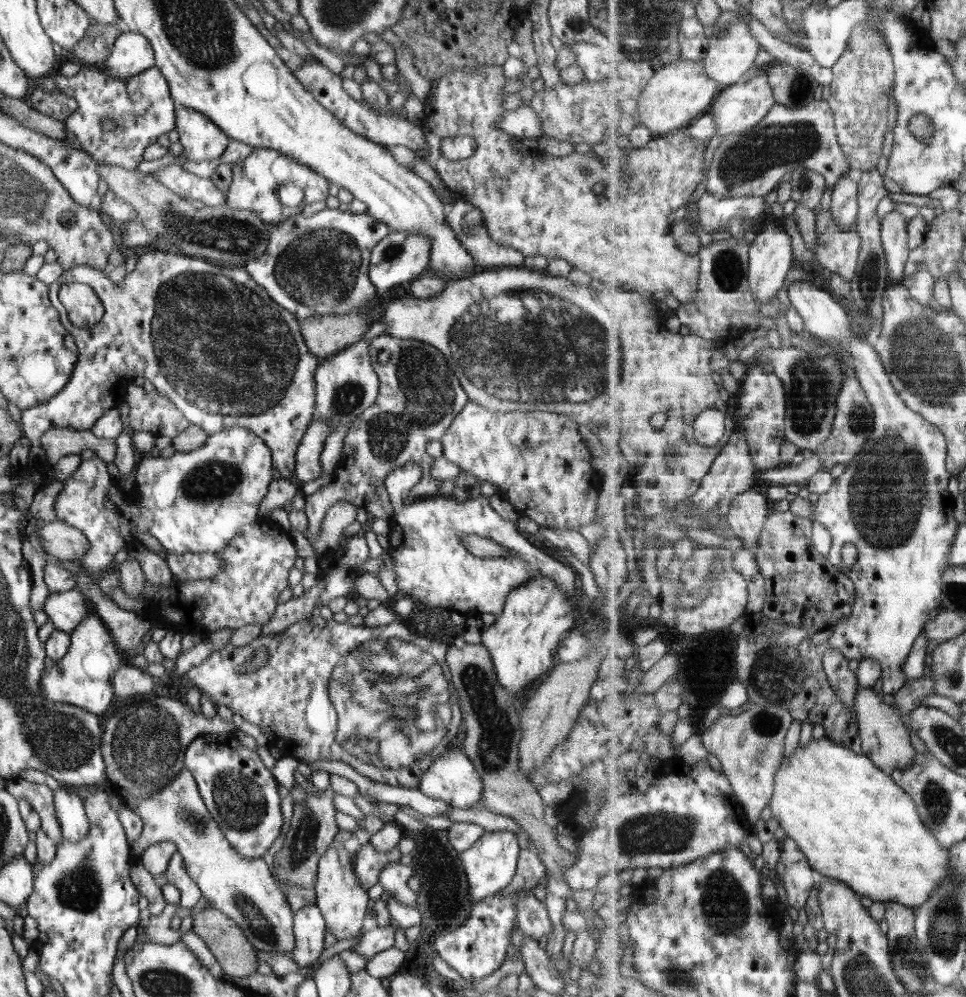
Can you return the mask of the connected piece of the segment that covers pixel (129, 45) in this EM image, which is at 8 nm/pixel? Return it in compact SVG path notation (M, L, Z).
M124 30L117 36L112 48L101 63L110 78L130 78L155 65L150 42L138 32Z

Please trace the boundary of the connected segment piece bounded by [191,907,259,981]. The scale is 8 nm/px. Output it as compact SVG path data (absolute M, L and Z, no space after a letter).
M205 907L199 912L193 913L191 917L194 920L191 929L207 944L216 957L216 961L220 963L224 974L231 975L241 981L244 977L256 972L259 963L258 952L236 924L236 921L214 907Z

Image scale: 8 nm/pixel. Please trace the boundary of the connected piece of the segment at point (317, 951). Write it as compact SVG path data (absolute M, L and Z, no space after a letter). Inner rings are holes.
M309 904L293 914L293 934L296 945L291 958L300 968L316 970L324 952L327 926L317 904Z

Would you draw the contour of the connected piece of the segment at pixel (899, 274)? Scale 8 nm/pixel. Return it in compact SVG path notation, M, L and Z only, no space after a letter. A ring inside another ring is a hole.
M893 211L883 220L883 238L889 255L890 271L897 283L908 278L906 268L913 252L910 247L910 224L911 221L902 212Z

